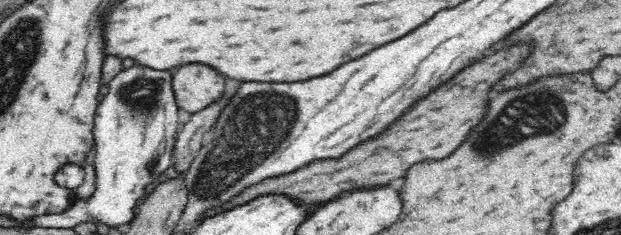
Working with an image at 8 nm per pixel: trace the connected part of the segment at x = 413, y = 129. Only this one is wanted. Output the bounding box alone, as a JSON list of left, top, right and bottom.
[221,44,533,210]

